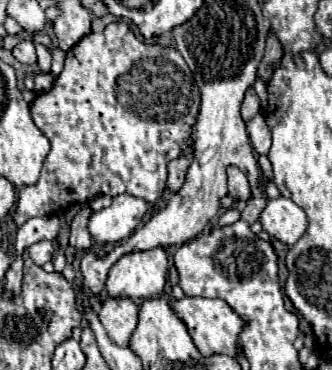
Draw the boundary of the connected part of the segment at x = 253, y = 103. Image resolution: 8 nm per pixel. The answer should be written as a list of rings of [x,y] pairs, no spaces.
[[[250,87],[244,97],[244,103],[242,103],[242,117],[244,117],[244,121],[248,121],[258,113],[260,113],[260,99],[258,99],[254,87]]]

